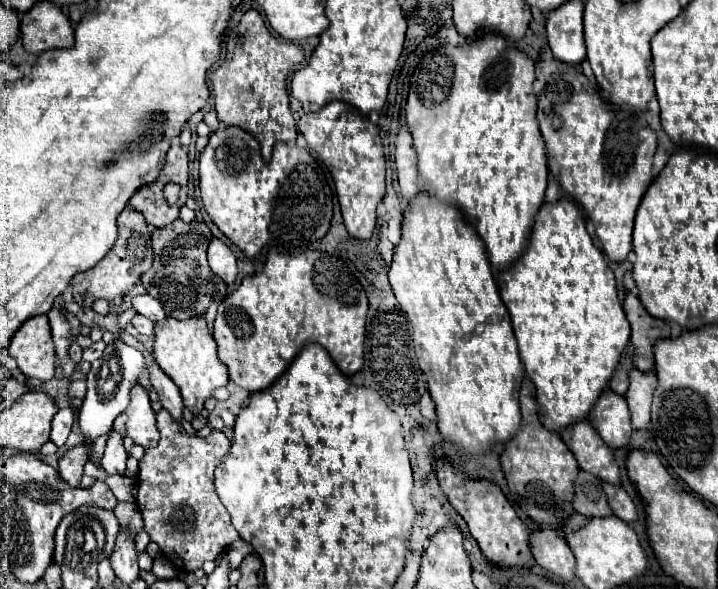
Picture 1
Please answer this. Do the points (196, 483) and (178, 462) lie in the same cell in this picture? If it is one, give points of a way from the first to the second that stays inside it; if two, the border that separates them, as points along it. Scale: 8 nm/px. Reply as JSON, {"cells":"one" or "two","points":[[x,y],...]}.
{"cells":"one","points":[[186,475]]}

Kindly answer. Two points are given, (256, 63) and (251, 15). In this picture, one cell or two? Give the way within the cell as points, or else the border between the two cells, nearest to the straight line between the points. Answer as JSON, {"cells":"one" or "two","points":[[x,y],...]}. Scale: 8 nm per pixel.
{"cells":"one","points":[[251,39]]}

